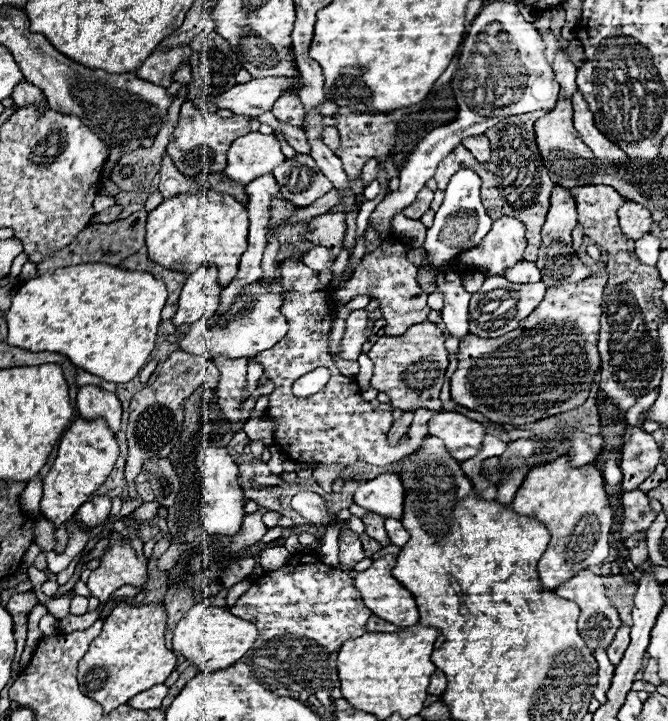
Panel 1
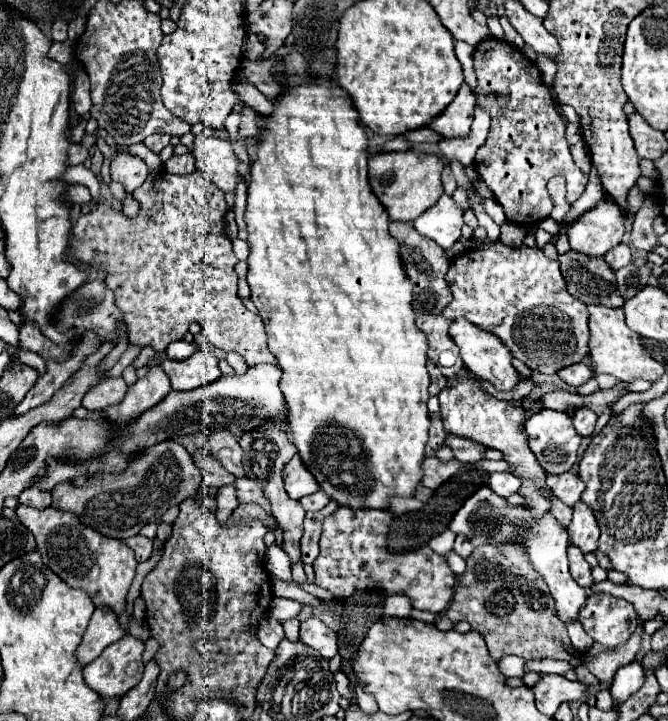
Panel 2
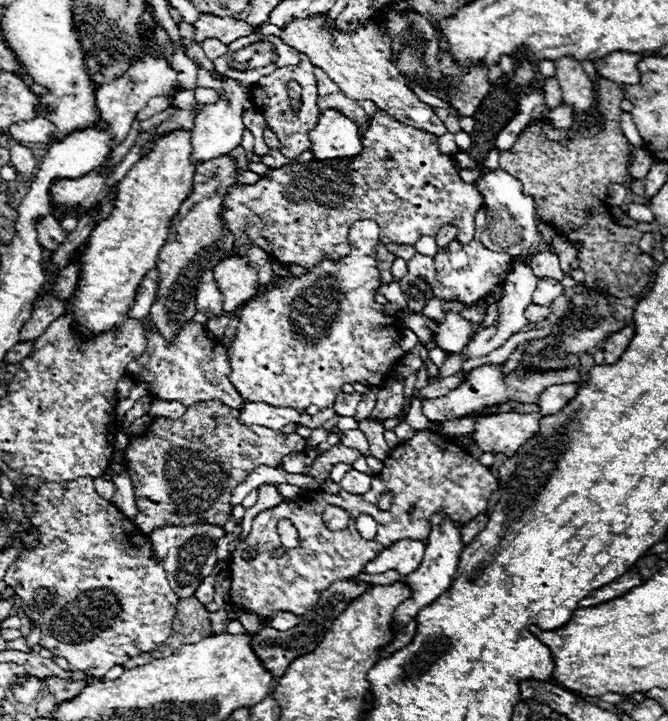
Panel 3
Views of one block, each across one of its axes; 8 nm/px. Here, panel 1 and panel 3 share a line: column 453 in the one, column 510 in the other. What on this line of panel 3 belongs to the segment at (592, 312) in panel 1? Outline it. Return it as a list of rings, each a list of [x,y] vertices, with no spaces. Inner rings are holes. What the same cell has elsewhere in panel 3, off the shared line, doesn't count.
[[[486,364],[480,368],[474,368],[470,372],[470,378],[458,386],[458,390],[452,390],[450,394],[442,396],[442,398],[434,398],[434,400],[424,400],[422,402],[422,414],[432,420],[432,422],[444,422],[444,420],[454,420],[454,418],[464,418],[466,414],[480,410],[480,408],[488,408],[494,404],[502,404],[508,400],[516,400],[516,402],[536,402],[538,394],[552,386],[552,384],[564,384],[564,382],[580,382],[580,374],[576,368],[570,370],[562,370],[562,372],[526,372],[526,368],[522,366],[516,374],[504,378],[502,376],[502,366],[500,364]]]

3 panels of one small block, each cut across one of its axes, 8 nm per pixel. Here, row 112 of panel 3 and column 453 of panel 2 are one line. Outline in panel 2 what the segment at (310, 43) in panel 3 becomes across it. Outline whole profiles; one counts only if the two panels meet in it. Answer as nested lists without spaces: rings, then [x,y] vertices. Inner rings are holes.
[[[466,372],[458,374],[458,382],[454,388],[444,388],[438,394],[440,400],[440,418],[446,430],[464,436],[476,444],[482,444],[486,448],[494,448],[502,452],[504,460],[512,466],[512,474],[518,476],[522,482],[530,480],[536,486],[542,486],[546,490],[546,478],[548,474],[542,470],[538,460],[534,458],[532,450],[528,448],[528,438],[522,434],[522,420],[524,420],[524,408],[516,404],[508,404],[502,400],[496,400],[494,396],[486,394],[478,388],[474,380],[466,376]]]

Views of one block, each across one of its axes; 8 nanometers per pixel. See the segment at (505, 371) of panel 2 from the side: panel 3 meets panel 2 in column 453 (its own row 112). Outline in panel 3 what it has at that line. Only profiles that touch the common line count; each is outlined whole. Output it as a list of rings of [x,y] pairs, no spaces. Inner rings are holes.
[[[326,110],[320,114],[320,120],[314,130],[310,130],[310,150],[314,154],[312,160],[332,160],[332,158],[352,158],[362,152],[362,138],[358,134],[358,126],[350,122],[338,110]]]

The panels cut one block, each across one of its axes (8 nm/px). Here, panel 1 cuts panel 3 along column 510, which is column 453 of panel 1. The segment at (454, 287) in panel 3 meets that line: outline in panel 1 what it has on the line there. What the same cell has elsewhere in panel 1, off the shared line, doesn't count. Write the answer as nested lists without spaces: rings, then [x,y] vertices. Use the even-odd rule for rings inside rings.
[[[500,218],[478,248],[466,250],[452,258],[452,266],[466,274],[466,270],[482,270],[486,276],[502,276],[514,262],[522,262],[526,248],[522,222],[514,218]]]

